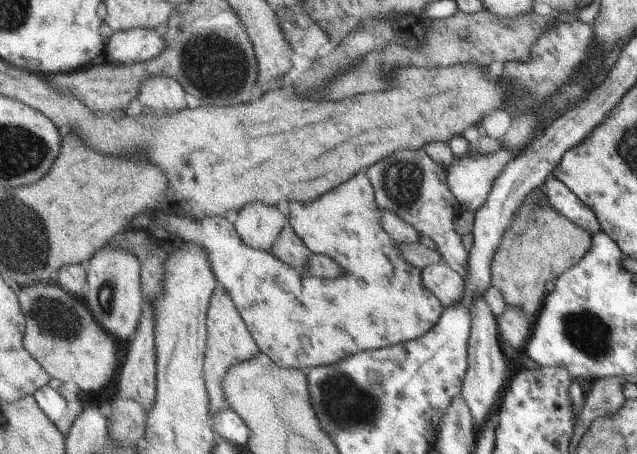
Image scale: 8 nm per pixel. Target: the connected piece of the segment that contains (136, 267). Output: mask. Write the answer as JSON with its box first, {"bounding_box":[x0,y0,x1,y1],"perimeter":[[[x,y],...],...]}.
{"bounding_box":[86,245,146,343],"perimeter":[[[107,245],[87,262],[87,266],[89,282],[86,295],[95,316],[114,337],[131,343],[138,333],[146,308],[142,260],[131,249]]]}

